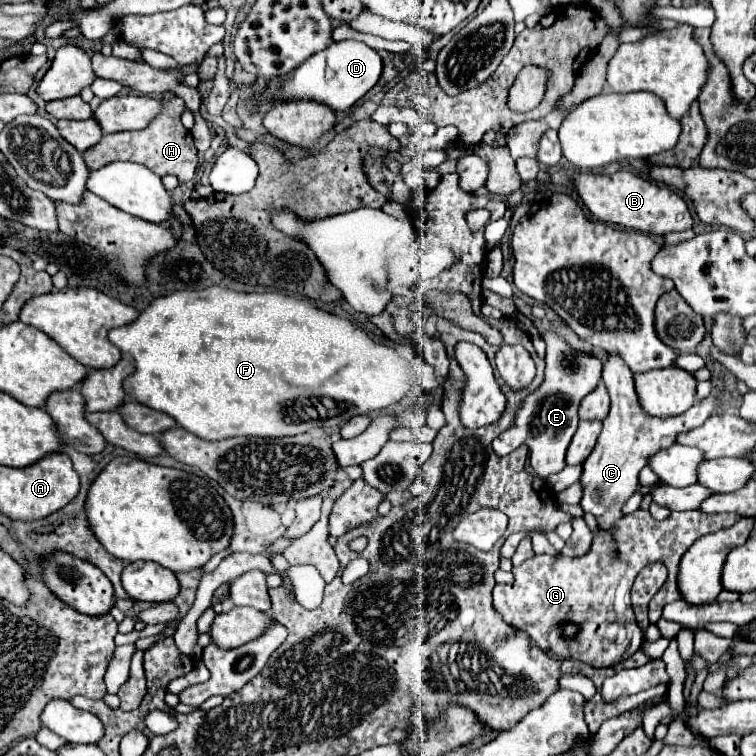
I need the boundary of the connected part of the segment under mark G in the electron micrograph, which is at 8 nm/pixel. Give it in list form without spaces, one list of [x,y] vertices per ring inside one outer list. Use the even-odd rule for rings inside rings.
[[[635,510],[633,514],[625,516],[625,518],[617,524],[617,530],[615,530],[613,536],[609,536],[609,534],[597,534],[597,536],[595,536],[595,542],[593,542],[593,546],[591,546],[591,550],[589,550],[589,554],[585,554],[585,556],[581,556],[581,558],[565,558],[565,556],[559,556],[559,554],[557,554],[557,556],[547,556],[547,554],[543,554],[543,556],[533,556],[533,558],[529,558],[527,562],[523,562],[521,566],[513,568],[513,574],[515,574],[513,582],[511,582],[511,584],[497,584],[497,586],[493,588],[493,606],[501,612],[501,616],[503,616],[503,620],[505,620],[507,624],[511,624],[513,628],[525,630],[525,632],[533,638],[533,642],[537,642],[537,644],[541,646],[541,650],[547,652],[551,658],[577,658],[577,660],[581,660],[581,662],[585,662],[585,664],[589,664],[589,666],[597,666],[597,668],[615,666],[615,664],[619,664],[619,662],[627,660],[631,654],[635,654],[635,652],[639,650],[641,642],[643,642],[643,640],[641,640],[641,628],[639,628],[639,624],[637,624],[637,620],[635,620],[635,612],[633,612],[633,608],[631,608],[631,586],[633,586],[637,574],[641,572],[641,566],[647,566],[647,564],[653,564],[653,562],[663,562],[668,570],[667,578],[669,578],[669,574],[673,574],[673,572],[677,572],[678,574],[681,556],[685,554],[685,550],[687,550],[699,536],[709,534],[709,532],[715,532],[715,530],[721,530],[721,528],[729,528],[729,526],[733,526],[739,518],[741,518],[739,514],[703,514],[703,512],[699,512],[699,510],[685,510],[685,512],[671,512],[665,520],[655,520],[649,512],[645,512],[645,510]],[[561,622],[577,622],[577,624],[581,626],[581,632],[579,632],[573,640],[561,642],[561,640],[557,640],[557,638],[561,638],[561,632],[559,632],[559,624],[561,624]]]

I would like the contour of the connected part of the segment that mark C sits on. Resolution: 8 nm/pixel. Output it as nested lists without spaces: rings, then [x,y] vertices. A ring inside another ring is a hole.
[[[607,354],[607,362],[603,366],[603,380],[611,396],[611,410],[603,420],[603,430],[591,450],[589,458],[583,462],[583,498],[581,508],[585,512],[593,512],[597,518],[597,526],[601,532],[613,530],[615,522],[619,522],[623,514],[623,504],[637,490],[637,478],[641,468],[645,466],[645,454],[653,450],[661,450],[661,446],[671,446],[673,436],[681,430],[691,430],[701,426],[715,410],[715,400],[707,398],[699,404],[693,404],[687,412],[669,418],[655,418],[645,414],[637,402],[637,394],[633,388],[633,374],[623,366],[617,354]]]

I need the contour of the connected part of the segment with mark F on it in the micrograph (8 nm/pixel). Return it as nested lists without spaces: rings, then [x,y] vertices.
[[[221,286],[175,290],[151,300],[135,322],[109,330],[107,338],[135,362],[135,372],[123,380],[123,390],[139,404],[169,414],[177,426],[205,440],[231,436],[281,438],[319,426],[339,426],[357,414],[383,410],[419,386],[411,364],[393,348],[375,344],[345,318],[279,292],[245,294]]]

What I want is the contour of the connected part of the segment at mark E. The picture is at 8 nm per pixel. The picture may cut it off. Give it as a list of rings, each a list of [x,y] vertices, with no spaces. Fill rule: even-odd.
[[[553,332],[545,334],[547,354],[545,354],[545,380],[543,384],[525,398],[521,410],[517,412],[515,426],[503,434],[499,434],[493,442],[493,450],[501,456],[511,454],[521,442],[529,446],[529,462],[539,478],[549,478],[551,474],[561,472],[565,466],[565,450],[577,430],[577,408],[581,398],[595,390],[601,378],[601,362],[599,358],[573,350],[565,344],[565,340]]]

